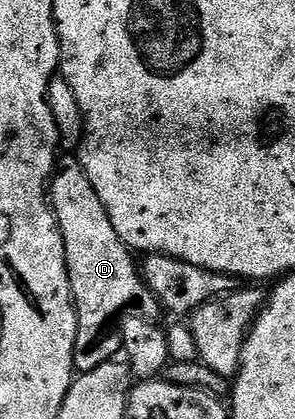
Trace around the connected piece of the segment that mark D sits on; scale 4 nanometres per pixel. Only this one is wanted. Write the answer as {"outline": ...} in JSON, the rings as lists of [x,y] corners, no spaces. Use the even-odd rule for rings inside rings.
{"outline":[[[79,162],[73,164],[63,163],[56,169],[55,175],[47,188],[50,204],[53,205],[53,213],[61,227],[63,234],[63,246],[67,258],[67,274],[71,282],[71,294],[73,306],[77,309],[77,337],[75,338],[75,350],[73,351],[73,366],[78,373],[90,372],[99,366],[110,363],[113,348],[109,345],[108,324],[118,319],[122,314],[136,306],[144,315],[153,318],[159,312],[159,305],[151,290],[141,277],[141,269],[134,253],[125,245],[123,238],[115,234],[115,226],[107,218],[107,210],[103,202],[99,202],[99,194],[95,194],[95,186],[91,186],[91,178],[83,170]]]}

